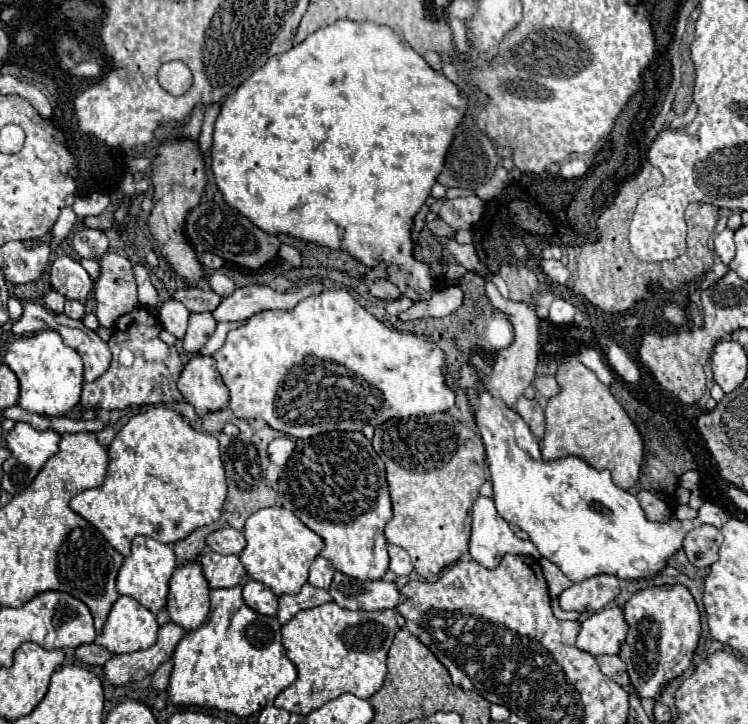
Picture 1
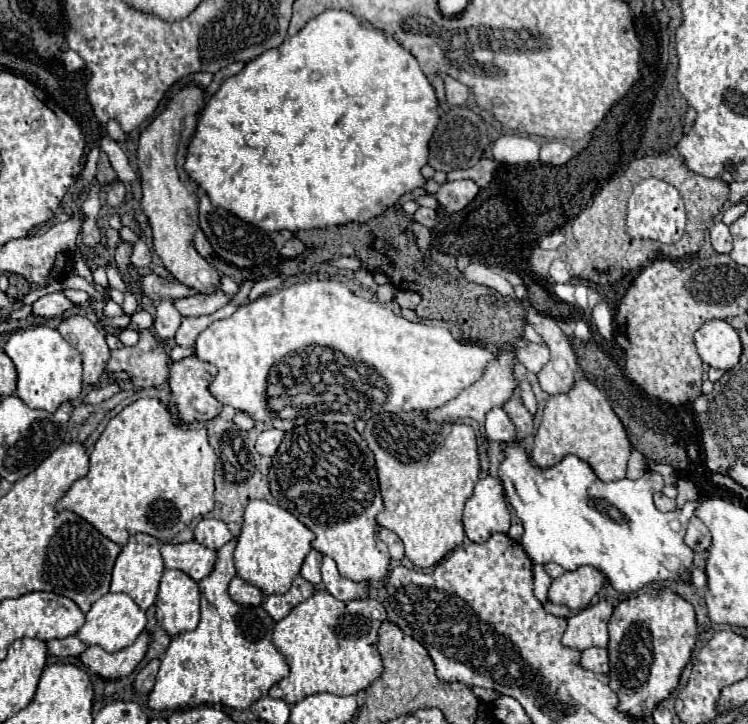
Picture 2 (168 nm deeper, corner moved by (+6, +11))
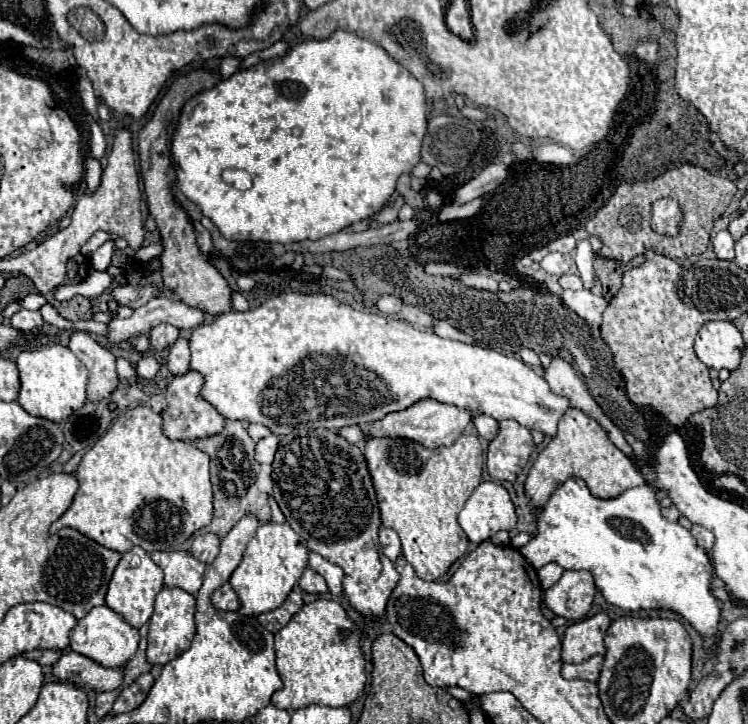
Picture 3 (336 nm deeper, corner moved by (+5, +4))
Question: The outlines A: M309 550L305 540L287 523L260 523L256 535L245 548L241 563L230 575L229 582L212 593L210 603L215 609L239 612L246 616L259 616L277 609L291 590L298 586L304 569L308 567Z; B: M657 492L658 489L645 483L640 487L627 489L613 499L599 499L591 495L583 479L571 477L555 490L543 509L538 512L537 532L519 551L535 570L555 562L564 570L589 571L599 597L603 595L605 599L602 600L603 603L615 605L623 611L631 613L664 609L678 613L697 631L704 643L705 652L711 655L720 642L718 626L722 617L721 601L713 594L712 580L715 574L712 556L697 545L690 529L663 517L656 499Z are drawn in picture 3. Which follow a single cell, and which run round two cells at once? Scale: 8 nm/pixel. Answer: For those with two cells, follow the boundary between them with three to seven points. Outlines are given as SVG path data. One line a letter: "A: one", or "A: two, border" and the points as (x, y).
A: two, border (228, 582), (238, 599), (238, 611)
B: one

